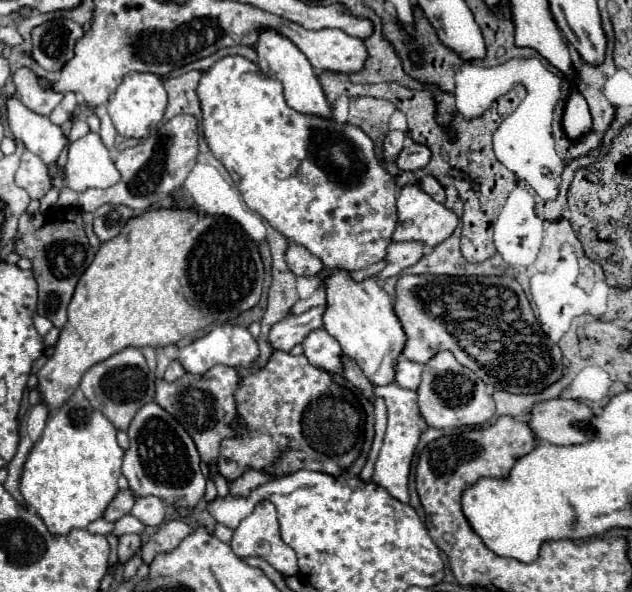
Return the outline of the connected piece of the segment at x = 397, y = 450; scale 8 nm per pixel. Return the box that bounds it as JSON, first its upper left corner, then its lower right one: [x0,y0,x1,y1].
[373,384,421,504]

